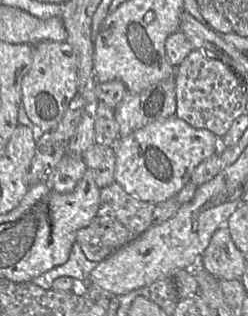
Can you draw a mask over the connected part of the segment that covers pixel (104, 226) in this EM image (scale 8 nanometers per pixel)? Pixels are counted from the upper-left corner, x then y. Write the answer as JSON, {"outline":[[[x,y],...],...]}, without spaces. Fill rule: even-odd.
{"outline":[[[117,182],[100,191],[99,209],[90,224],[78,230],[76,243],[89,261],[102,262],[120,248],[136,240],[152,226],[156,204],[129,195]]]}

